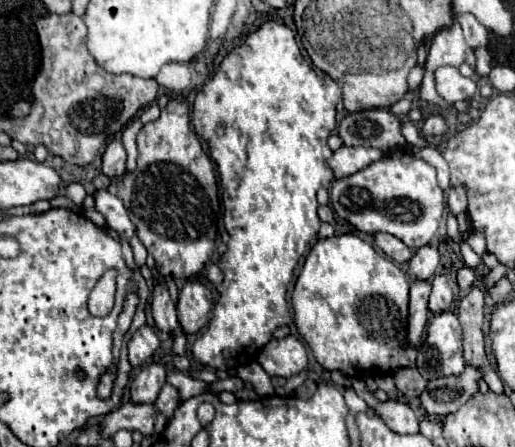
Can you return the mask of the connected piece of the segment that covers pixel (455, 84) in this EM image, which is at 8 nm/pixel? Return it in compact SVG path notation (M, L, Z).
M445 66L437 68L435 72L435 86L439 96L447 104L455 104L459 100L469 100L477 92L477 84L471 78L465 78L459 74L459 68Z

